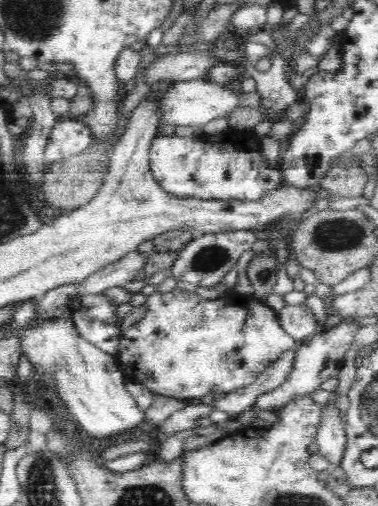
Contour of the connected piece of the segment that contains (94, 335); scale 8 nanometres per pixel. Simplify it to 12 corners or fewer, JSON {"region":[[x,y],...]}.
{"region":[[103,294],[74,298],[77,334],[109,355],[121,333],[115,302]]}

